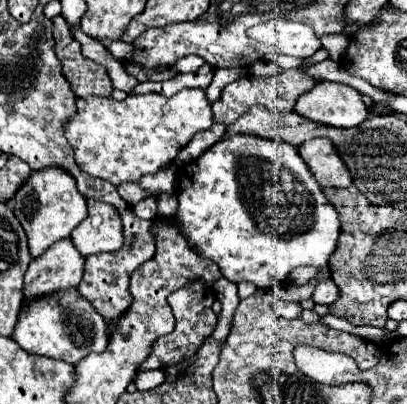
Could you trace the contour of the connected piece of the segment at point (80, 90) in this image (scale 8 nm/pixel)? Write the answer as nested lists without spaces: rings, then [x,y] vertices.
[[[54,18],[56,52],[64,66],[64,76],[72,84],[76,96],[110,96],[112,82],[102,66],[88,60],[80,52],[80,42],[74,38],[72,26],[62,18]]]

